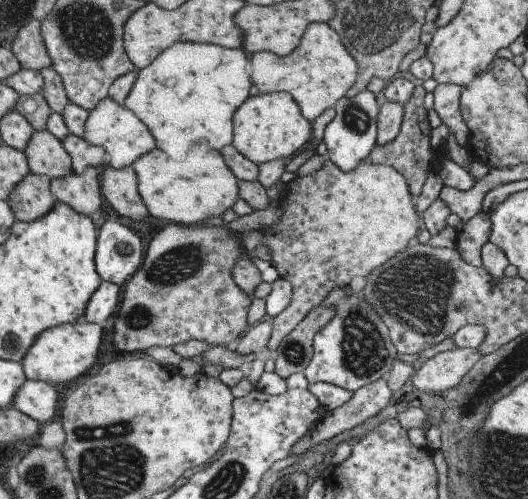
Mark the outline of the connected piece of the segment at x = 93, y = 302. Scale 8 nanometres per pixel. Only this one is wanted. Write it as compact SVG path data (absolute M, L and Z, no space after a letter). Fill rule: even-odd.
M103 281L96 287L85 304L82 315L89 323L103 326L105 319L113 317L119 303L119 286Z

